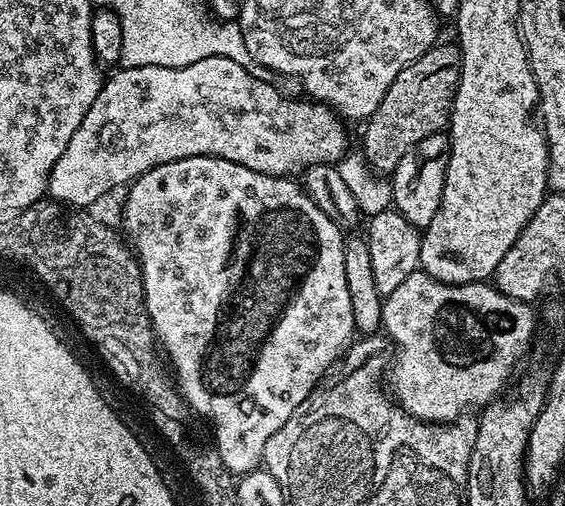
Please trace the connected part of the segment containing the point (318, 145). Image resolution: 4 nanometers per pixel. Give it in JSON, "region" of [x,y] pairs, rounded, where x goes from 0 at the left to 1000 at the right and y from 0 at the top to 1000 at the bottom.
{"region":[[[368,113],[366,117],[352,117],[352,125],[338,125],[331,132],[232,132],[230,136],[214,132],[205,140],[209,144],[191,146],[189,158],[181,166],[175,188],[168,188],[168,204],[161,204],[161,219],[154,219],[154,227],[147,227],[147,243],[140,243],[140,259],[133,259],[133,267],[126,267],[126,283],[119,283],[119,298],[112,298],[112,306],[104,306],[104,322],[97,322],[97,330],[90,338],[87,348],[87,370],[83,375],[85,387],[96,397],[108,399],[117,409],[165,409],[172,395],[177,393],[184,381],[193,381],[198,374],[207,374],[227,368],[230,362],[242,356],[244,350],[253,348],[260,338],[267,338],[267,330],[281,330],[288,322],[303,322],[310,314],[331,314],[333,310],[393,310],[395,314],[409,314],[409,322],[423,322],[430,330],[437,330],[444,338],[458,338],[460,342],[471,342],[481,350],[503,350],[517,344],[517,334],[527,334],[527,338],[538,338],[550,326],[586,326],[602,320],[602,310],[611,302],[611,285],[616,283],[618,271],[611,265],[612,241],[605,237],[595,215],[582,213],[581,208],[570,208],[552,196],[538,196],[540,200],[526,200],[533,196],[520,196],[517,190],[506,188],[499,178],[492,176],[483,160],[467,160],[458,156],[451,148],[444,148],[430,132],[423,132],[423,125],[416,125],[416,117],[395,117],[393,113]]]}

